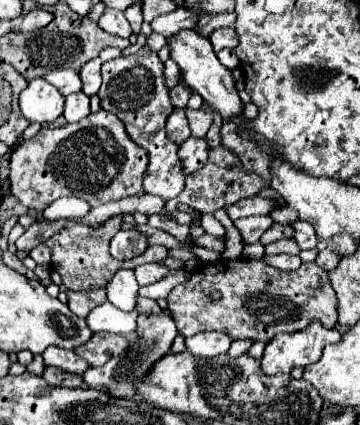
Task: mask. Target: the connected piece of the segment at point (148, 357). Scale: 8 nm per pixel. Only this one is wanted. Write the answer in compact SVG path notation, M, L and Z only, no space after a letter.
M160 314L160 316L138 316L138 334L140 334L140 342L136 346L132 346L126 354L118 356L118 358L110 358L110 362L106 362L100 368L88 368L82 378L90 388L104 388L108 394L120 396L120 398L136 398L134 394L134 386L130 386L130 382L136 382L136 378L142 378L142 374L146 374L144 370L150 370L150 366L162 358L164 354L168 354L170 344L176 336L176 324L170 316Z

